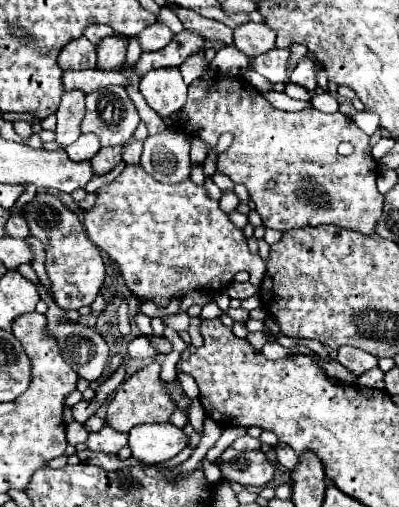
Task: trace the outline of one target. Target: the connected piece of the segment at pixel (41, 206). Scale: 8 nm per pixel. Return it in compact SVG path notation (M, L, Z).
M37 194L35 200L25 208L25 218L31 226L35 238L39 238L47 252L45 270L51 278L53 300L59 308L79 310L81 306L89 306L103 286L105 280L105 264L99 248L85 236L83 224L77 214L61 204L61 200L53 194Z

